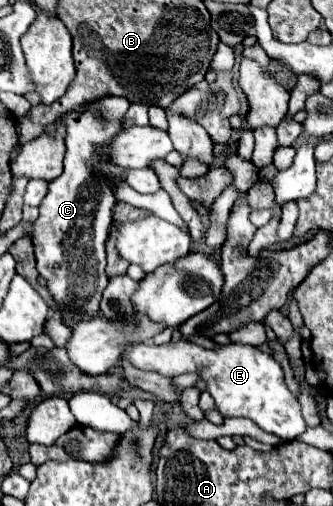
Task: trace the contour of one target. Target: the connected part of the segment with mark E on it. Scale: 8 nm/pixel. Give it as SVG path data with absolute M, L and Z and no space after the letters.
M178 340L162 346L156 344L134 344L128 352L128 360L138 370L158 372L166 378L176 378L186 372L196 372L204 382L210 396L216 400L222 416L240 416L252 420L264 432L276 434L282 440L294 440L306 430L306 422L300 412L300 402L286 386L282 366L266 352L256 346L230 342L226 346L202 348L198 344Z

